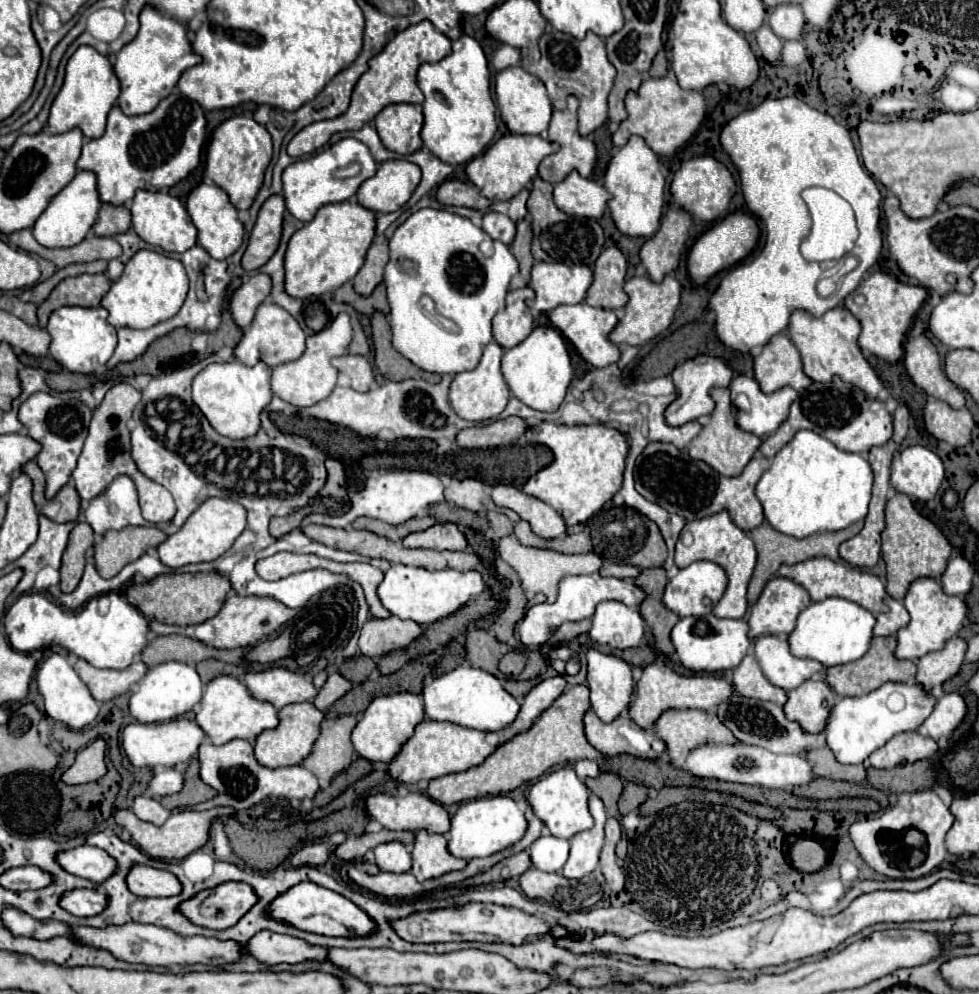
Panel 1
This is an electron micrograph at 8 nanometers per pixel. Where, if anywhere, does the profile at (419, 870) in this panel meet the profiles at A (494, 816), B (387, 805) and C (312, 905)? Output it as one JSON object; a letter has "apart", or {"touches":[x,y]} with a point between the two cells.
{"A":{"touches":[452,853]},"B":{"touches":[430,833]},"C":"apart"}

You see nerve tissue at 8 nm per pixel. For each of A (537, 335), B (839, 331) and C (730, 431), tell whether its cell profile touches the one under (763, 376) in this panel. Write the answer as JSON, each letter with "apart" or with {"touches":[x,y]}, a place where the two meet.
{"A":"apart","B":{"touches":[800,356]},"C":"apart"}

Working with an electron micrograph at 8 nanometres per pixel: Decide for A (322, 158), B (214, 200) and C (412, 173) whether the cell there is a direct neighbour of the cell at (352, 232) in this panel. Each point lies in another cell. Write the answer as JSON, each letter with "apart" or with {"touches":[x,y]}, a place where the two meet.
{"A":{"touches":[328,203]},"B":"apart","C":{"touches":[364,207]}}

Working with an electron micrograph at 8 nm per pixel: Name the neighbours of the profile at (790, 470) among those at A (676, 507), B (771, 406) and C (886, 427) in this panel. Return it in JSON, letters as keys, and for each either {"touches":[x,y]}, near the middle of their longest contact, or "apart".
{"A":{"touches":[756,494]},"B":"apart","C":{"touches":[824,437]}}

